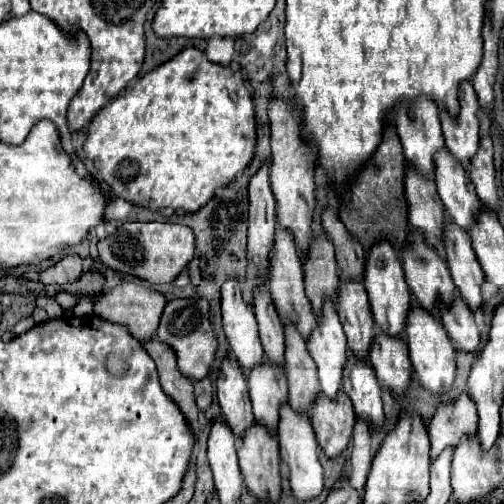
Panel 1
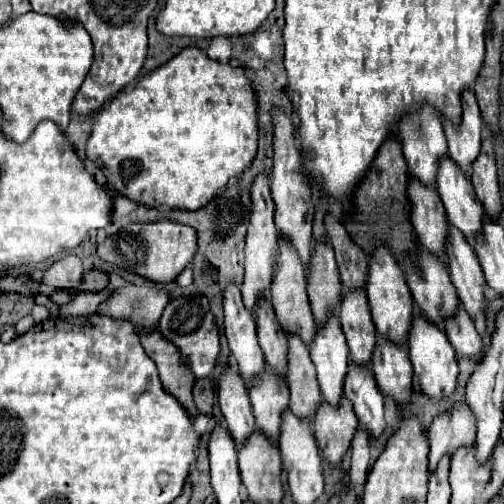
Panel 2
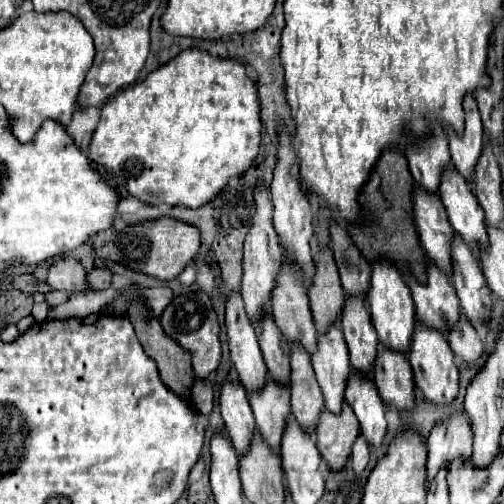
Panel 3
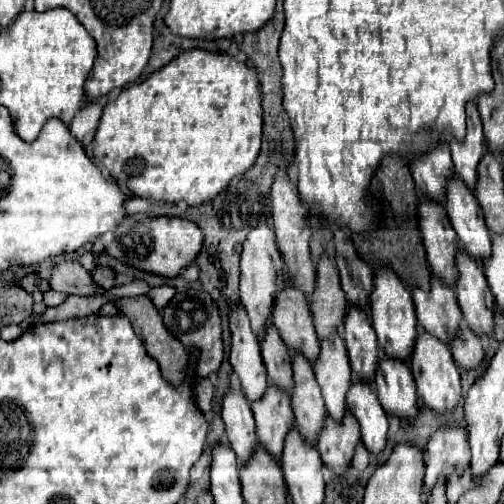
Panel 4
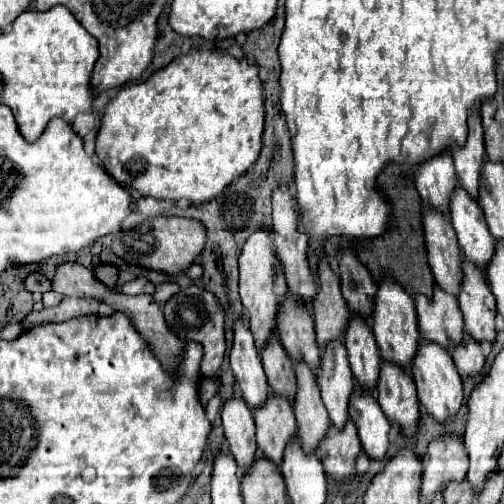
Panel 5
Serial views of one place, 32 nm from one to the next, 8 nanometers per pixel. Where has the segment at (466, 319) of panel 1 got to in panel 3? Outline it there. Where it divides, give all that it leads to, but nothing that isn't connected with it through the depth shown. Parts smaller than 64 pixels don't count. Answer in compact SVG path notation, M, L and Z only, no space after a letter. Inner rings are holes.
M466 316L460 318L460 328L456 328L456 332L452 332L452 340L450 348L456 356L456 362L466 362L466 364L474 364L476 360L482 358L484 354L484 346L476 334L476 330L466 322Z

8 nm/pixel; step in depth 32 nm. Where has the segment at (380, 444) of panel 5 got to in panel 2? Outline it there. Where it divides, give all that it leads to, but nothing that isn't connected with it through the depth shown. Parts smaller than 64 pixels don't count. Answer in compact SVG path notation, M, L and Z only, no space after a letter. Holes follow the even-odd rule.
M350 364L344 382L344 396L352 402L360 426L368 438L378 440L386 428L384 422L384 398L370 368L356 368Z

